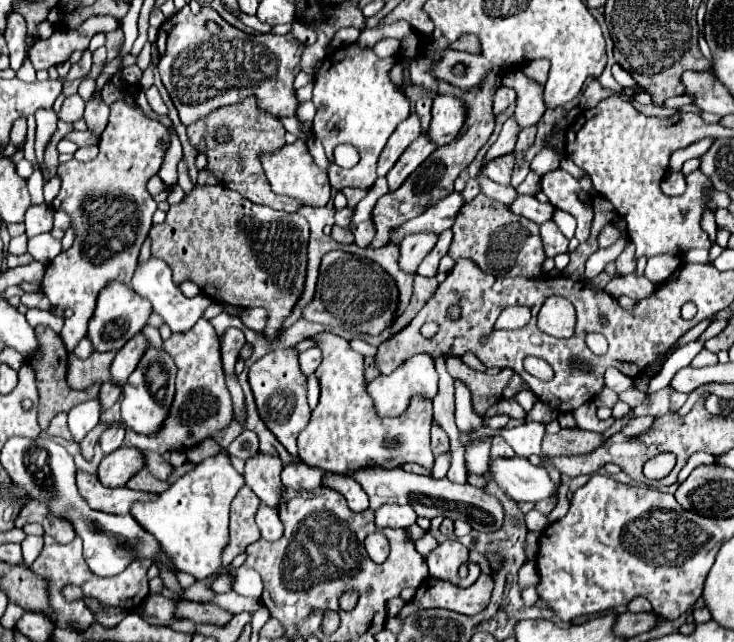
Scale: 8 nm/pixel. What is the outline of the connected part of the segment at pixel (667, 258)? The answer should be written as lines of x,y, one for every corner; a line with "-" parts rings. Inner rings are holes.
672,254
650,256
646,270
644,270
644,276
648,280
666,280
678,268
678,264
680,264
680,258
672,256

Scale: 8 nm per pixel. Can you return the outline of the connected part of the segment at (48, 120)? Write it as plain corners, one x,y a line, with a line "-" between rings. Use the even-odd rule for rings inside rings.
39,109
35,113
36,121
36,138
35,138
35,154
38,160
39,167
42,170
44,182
50,179
49,173
44,166
44,149
49,142
51,136
56,130
58,117
53,109

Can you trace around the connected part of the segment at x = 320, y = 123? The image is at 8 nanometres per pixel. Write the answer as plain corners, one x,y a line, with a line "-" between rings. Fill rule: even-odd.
350,44
340,50
340,56
338,48
332,54
328,54
316,70
312,100
317,111
312,122
312,132
324,144
326,158
330,162
328,176
334,190
342,190
346,186
364,190
372,188
372,184
378,178
376,162
386,140
396,130
396,126
410,116
410,100
390,80
390,70
396,62
396,56
380,60
372,48
358,48
-
342,142
352,144
360,150
360,162
356,164
356,168
344,170
338,164
334,164
332,150

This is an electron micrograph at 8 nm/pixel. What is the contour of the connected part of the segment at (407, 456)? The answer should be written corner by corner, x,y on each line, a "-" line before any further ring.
318,334
318,348
324,354
316,376
320,378
320,402
312,410
308,426
298,434
298,458
310,466
322,468
340,476
354,476
356,472
372,466
384,470
400,468
404,462
418,462
424,468
434,466
430,450
430,422
432,400
426,396
412,396
408,408
394,418
380,418
374,402
366,392
364,358
354,352
348,340
336,334

